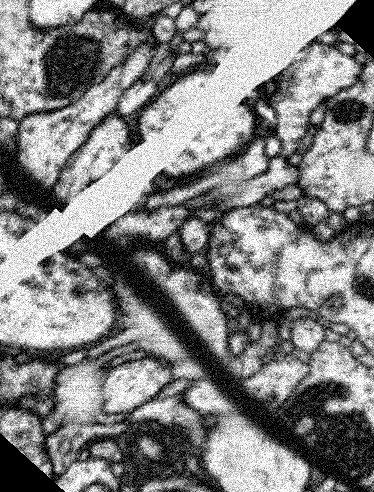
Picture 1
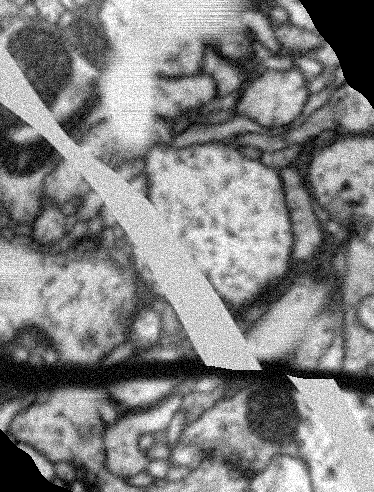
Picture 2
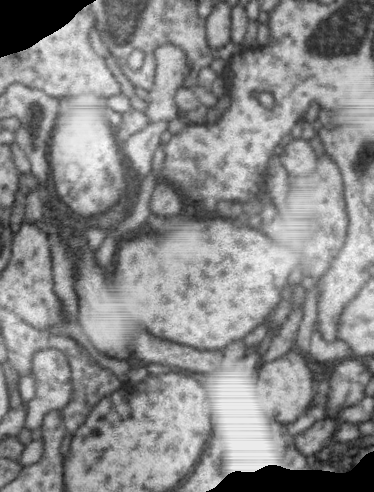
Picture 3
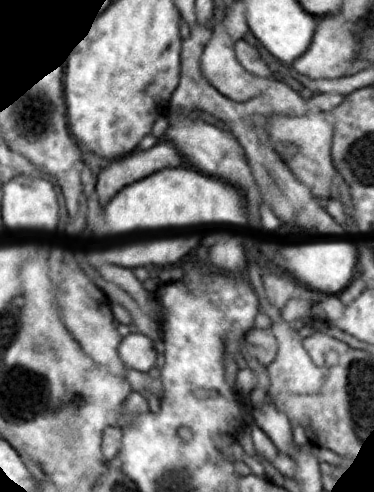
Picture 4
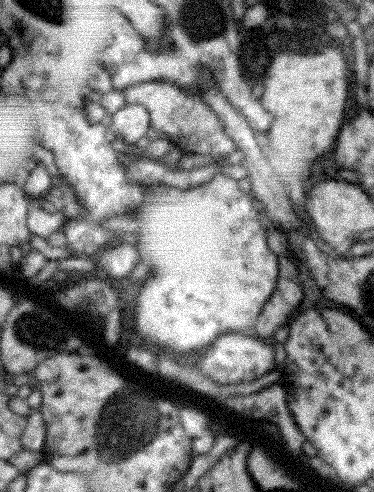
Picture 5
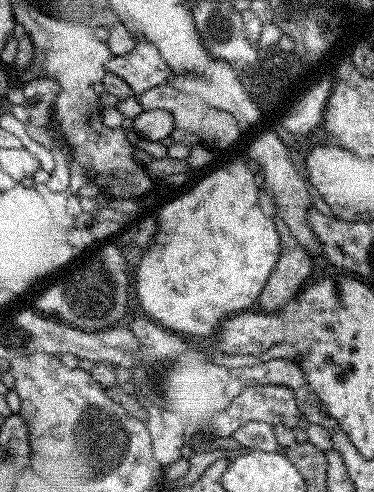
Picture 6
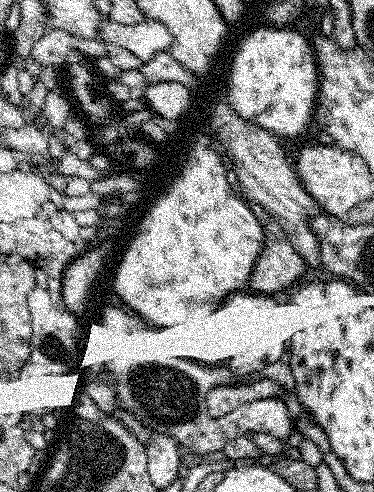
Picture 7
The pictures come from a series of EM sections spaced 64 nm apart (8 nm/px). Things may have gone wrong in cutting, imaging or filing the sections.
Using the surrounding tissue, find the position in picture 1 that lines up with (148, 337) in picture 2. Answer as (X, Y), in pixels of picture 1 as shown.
(197, 228)

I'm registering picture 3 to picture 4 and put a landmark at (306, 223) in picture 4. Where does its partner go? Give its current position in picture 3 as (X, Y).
(66, 217)

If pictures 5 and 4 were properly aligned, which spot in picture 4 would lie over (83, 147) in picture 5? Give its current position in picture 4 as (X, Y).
(189, 370)

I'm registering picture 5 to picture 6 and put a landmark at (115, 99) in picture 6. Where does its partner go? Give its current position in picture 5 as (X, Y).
(94, 95)

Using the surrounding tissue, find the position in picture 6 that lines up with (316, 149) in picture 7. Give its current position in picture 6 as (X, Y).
(321, 148)

